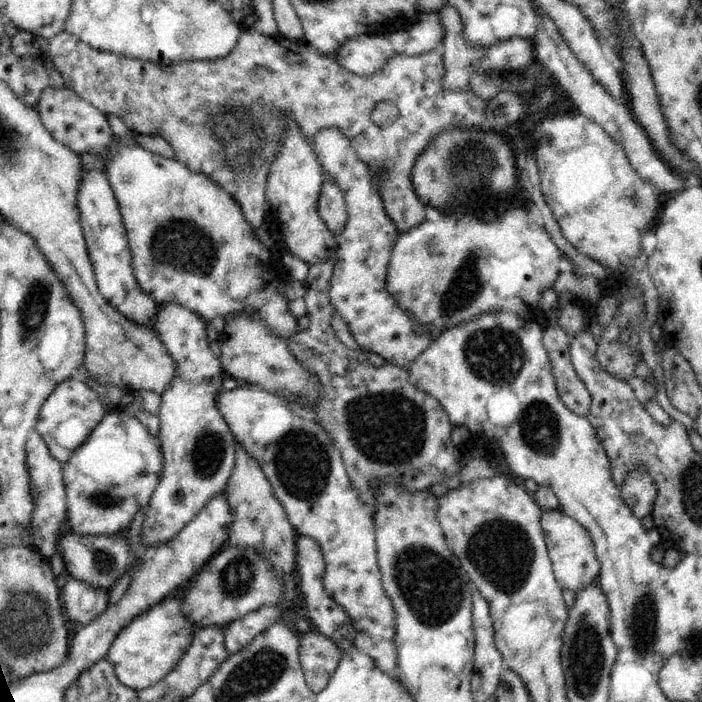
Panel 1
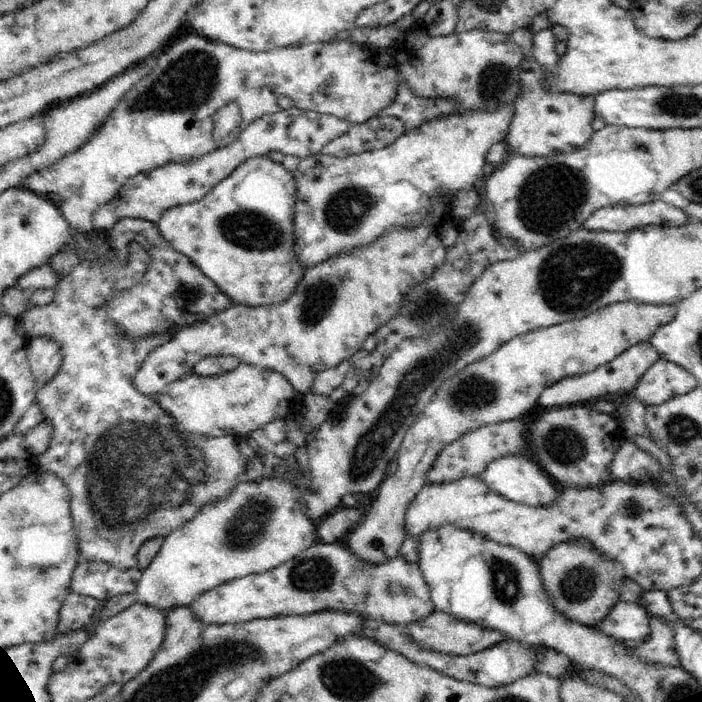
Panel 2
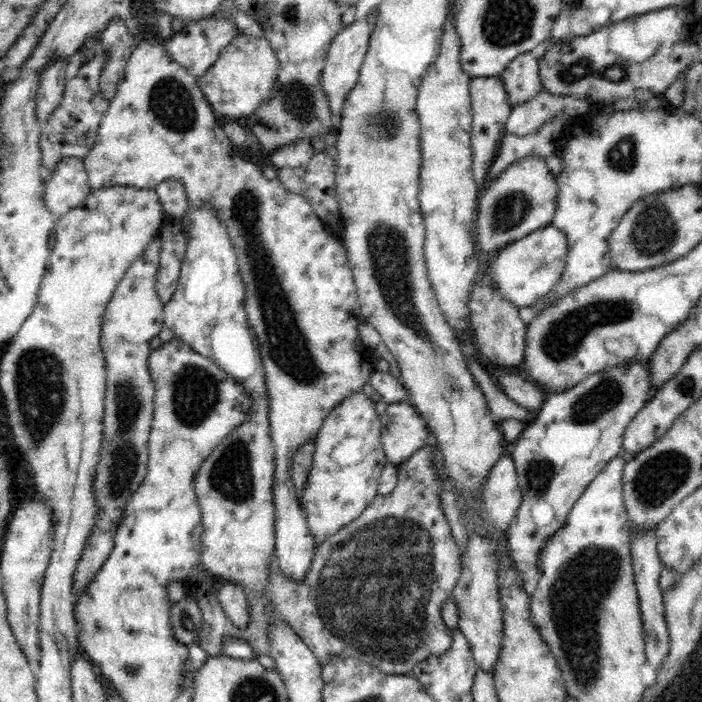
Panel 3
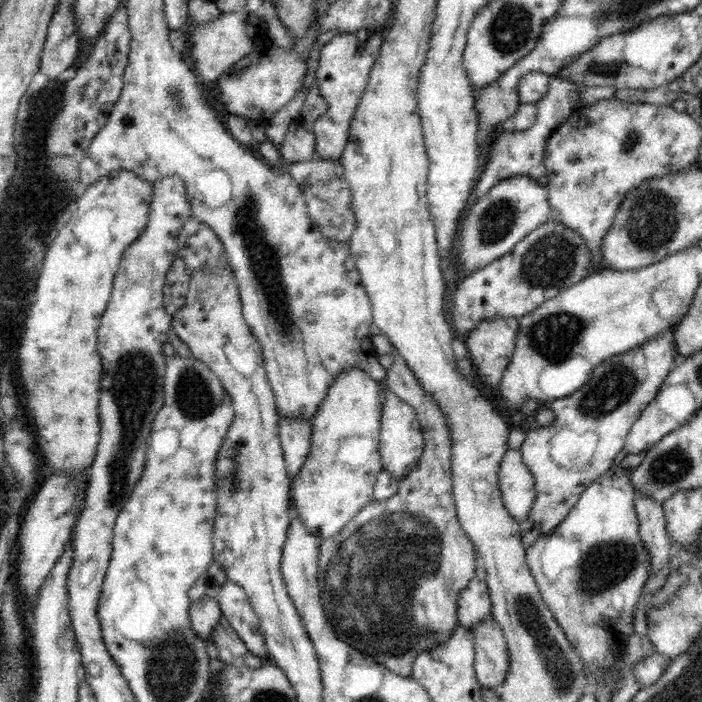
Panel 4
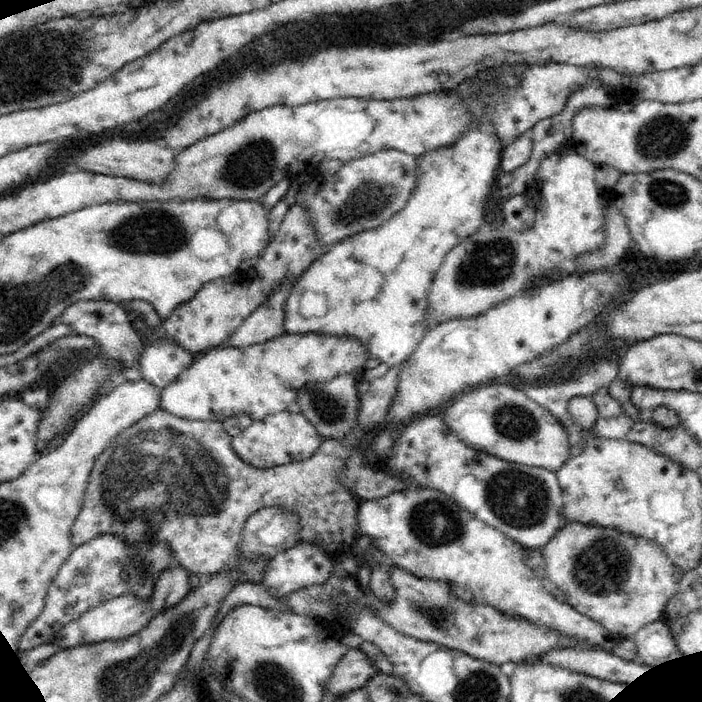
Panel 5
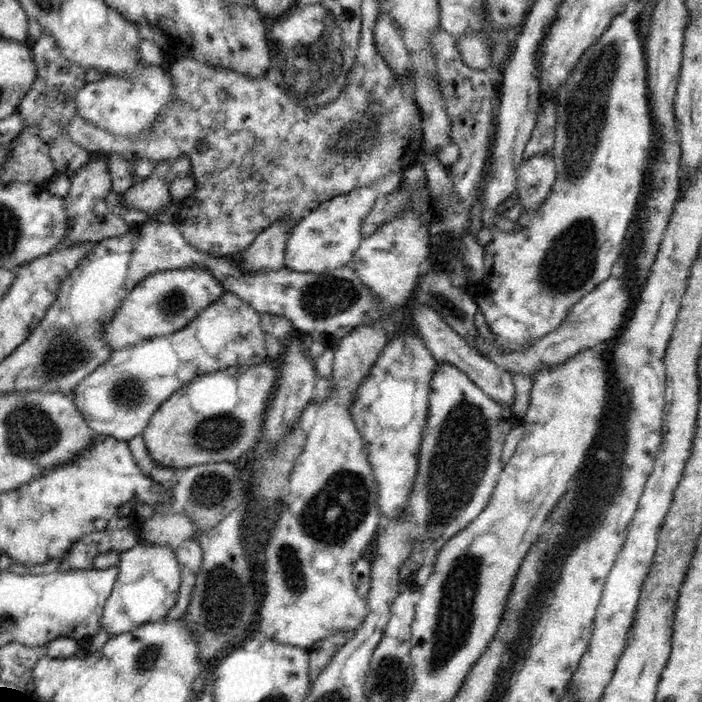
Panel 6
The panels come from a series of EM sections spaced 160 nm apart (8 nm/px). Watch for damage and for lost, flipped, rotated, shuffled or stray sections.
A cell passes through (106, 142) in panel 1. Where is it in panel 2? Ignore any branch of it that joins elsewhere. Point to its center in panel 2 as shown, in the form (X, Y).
(122, 646)

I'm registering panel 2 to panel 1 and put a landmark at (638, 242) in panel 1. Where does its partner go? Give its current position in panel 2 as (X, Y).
(234, 67)

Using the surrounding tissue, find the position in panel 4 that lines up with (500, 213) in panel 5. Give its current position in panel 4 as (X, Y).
(286, 159)

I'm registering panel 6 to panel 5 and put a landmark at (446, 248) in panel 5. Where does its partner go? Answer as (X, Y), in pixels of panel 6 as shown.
(374, 489)

